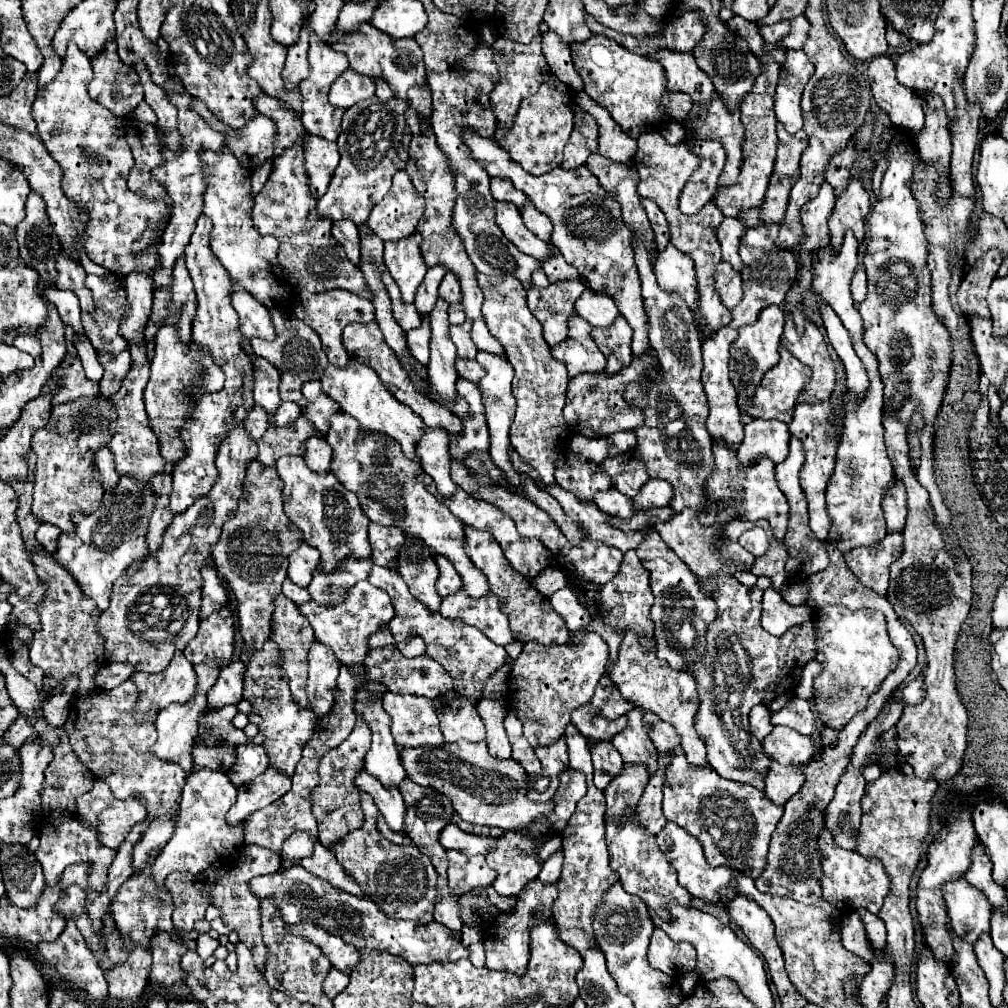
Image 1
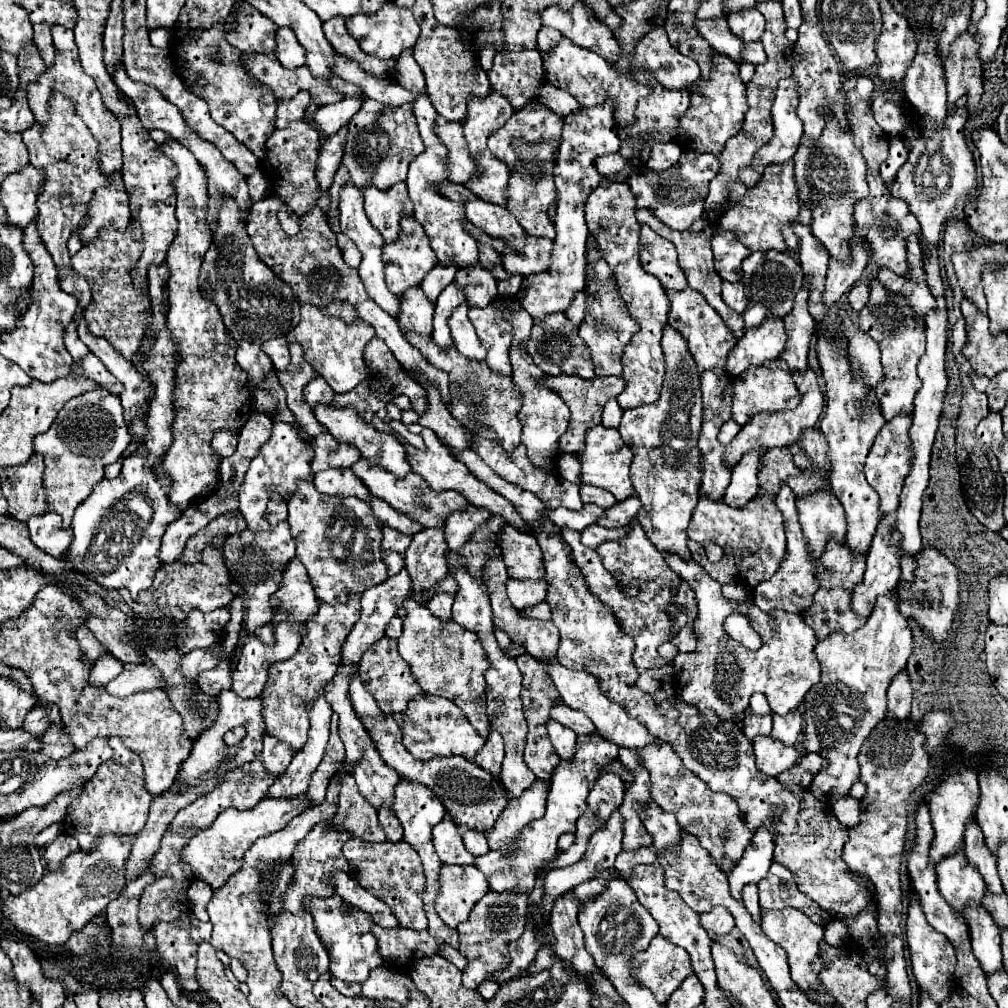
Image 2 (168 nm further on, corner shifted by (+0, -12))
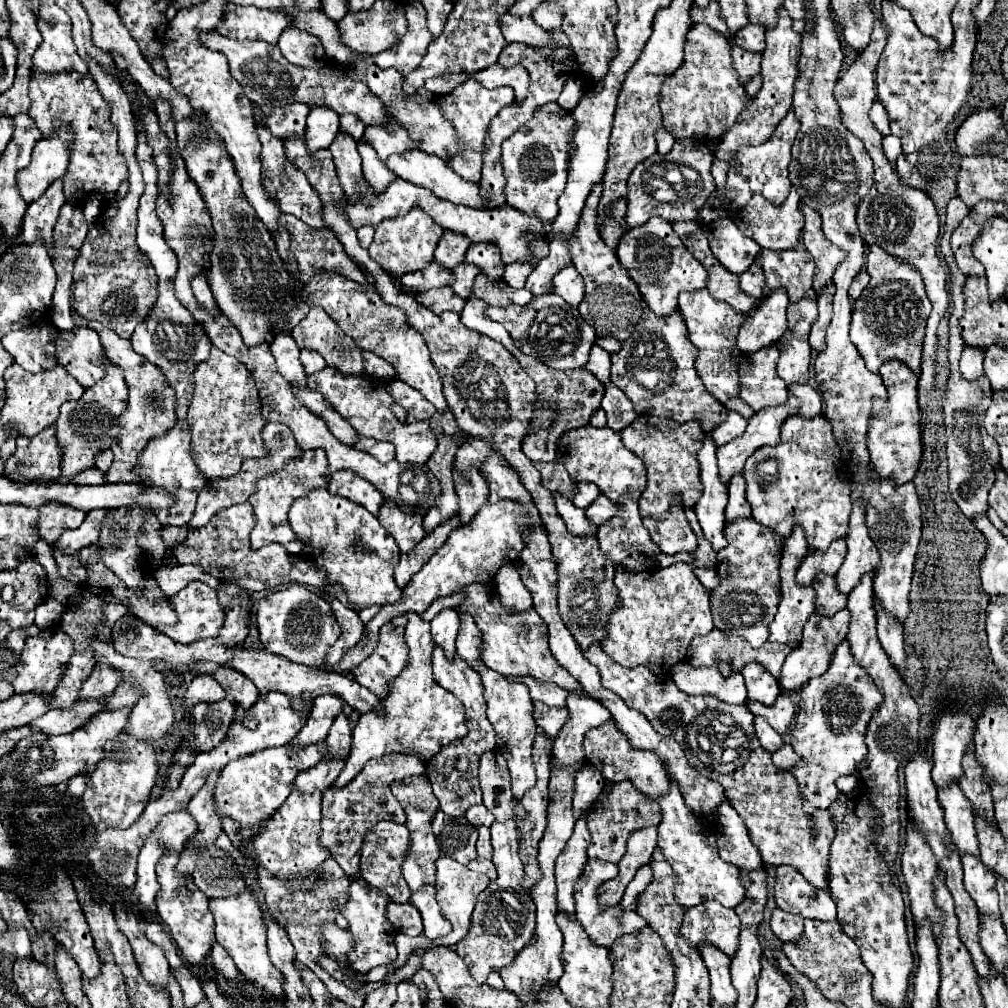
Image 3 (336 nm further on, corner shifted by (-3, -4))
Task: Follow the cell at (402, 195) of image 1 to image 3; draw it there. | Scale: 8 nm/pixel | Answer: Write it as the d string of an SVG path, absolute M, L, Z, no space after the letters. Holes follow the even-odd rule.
M362 140L358 142L358 152L362 156L362 170L368 186L374 190L374 194L382 194L390 182L394 182L396 174L384 166L384 162L378 160L376 150L370 144L364 144Z

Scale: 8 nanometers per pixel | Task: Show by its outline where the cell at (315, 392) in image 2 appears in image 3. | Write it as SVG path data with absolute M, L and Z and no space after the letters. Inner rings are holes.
M302 350L300 362L302 362L302 366L304 366L304 370L306 370L308 376L326 368L326 360L318 352L314 352L314 350Z

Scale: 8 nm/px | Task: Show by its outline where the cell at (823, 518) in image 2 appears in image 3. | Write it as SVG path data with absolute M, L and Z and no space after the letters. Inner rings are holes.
M846 538L834 540L826 552L816 552L812 550L804 560L802 566L798 568L798 584L812 584L814 576L818 572L826 574L836 574L838 568L842 566L842 560L846 556Z

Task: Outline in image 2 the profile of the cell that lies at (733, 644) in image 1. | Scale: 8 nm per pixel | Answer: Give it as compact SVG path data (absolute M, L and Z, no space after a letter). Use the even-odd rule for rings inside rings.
M663 554L663 558L679 578L691 584L699 604L695 620L697 648L689 654L677 654L673 662L675 678L683 688L681 698L687 704L697 706L701 712L711 708L721 718L731 718L733 722L737 722L735 714L749 706L749 698L757 690L767 696L773 712L787 714L795 710L803 702L807 690L819 682L819 662L813 652L817 638L803 618L789 612L767 616L757 606L751 606L751 610L747 610L749 622L755 630L767 630L767 642L759 650L747 650L723 630L725 618L739 608L739 602L723 598L721 584L715 582L693 558L685 560L677 554Z

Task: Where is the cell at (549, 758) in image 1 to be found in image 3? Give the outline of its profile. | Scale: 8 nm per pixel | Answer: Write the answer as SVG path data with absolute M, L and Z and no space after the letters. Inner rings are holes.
M518 800L514 806L514 818L506 822L494 822L492 830L492 846L494 846L494 866L498 870L498 878L490 882L490 886L480 894L474 914L472 914L472 928L470 932L456 944L456 952L464 958L470 974L476 982L486 982L492 970L502 970L510 966L518 952L530 942L534 924L536 924L536 910L530 894L522 890L520 882L524 878L524 866L518 858L518 820L526 818L526 810L522 810L522 802Z

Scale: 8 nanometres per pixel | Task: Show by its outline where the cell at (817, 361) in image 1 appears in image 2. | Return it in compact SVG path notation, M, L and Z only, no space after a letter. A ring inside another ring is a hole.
M807 370L805 374L795 374L793 382L801 394L801 402L795 410L785 410L779 414L757 414L755 418L751 418L751 422L747 422L741 432L733 438L733 442L727 446L725 454L723 454L723 462L727 466L735 466L747 452L751 450L759 450L759 448L775 448L775 446L791 446L791 442L797 442L799 434L805 428L813 428L823 412L823 394L819 390L817 384L817 374L813 370Z

